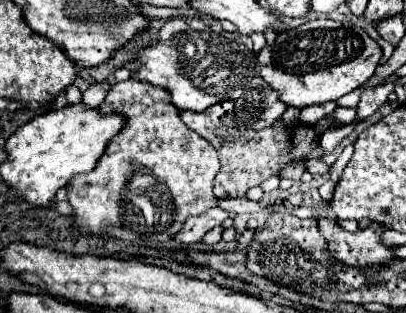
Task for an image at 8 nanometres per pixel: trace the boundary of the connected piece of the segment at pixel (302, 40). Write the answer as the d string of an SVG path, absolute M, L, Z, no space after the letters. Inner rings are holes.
M317 19L297 29L281 33L273 45L265 45L257 57L259 75L279 91L283 103L293 107L337 101L345 93L361 87L379 65L383 51L361 27L345 27L339 21Z

